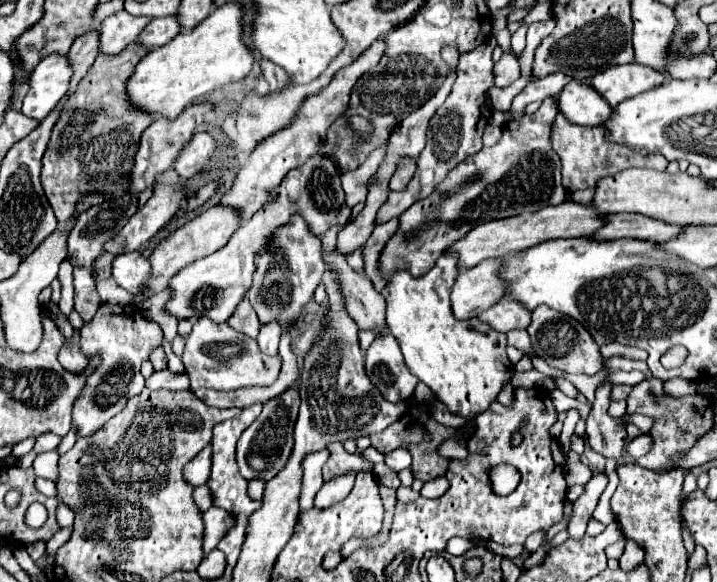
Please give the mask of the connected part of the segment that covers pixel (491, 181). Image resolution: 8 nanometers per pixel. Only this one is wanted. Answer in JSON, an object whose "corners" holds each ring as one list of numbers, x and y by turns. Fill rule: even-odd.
{"corners":[[549,96,535,114,507,122,501,140,493,148,483,148,479,154,463,160,437,184,431,196,403,212,397,234,387,242,379,258,383,276,389,278,395,270,409,270,413,276,421,276,433,268,447,244,467,236,475,224,563,204,567,192,561,186,561,162,549,140,555,114,555,96]]}

